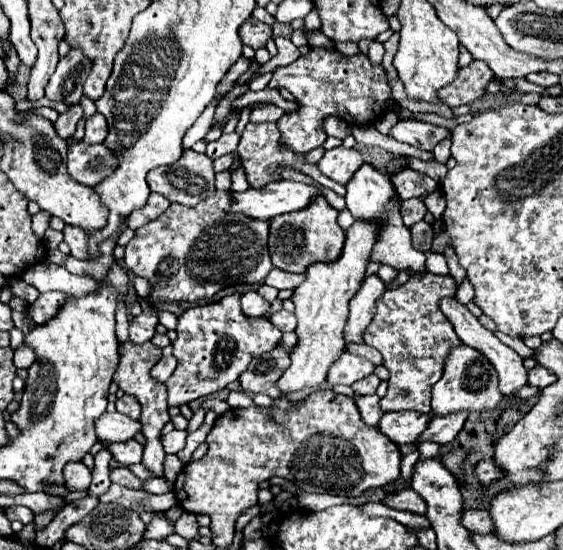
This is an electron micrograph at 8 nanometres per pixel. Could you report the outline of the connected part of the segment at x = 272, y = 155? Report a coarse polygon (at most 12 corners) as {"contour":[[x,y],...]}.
{"contour":[[249,122],[239,156],[253,188],[279,180],[277,166],[291,166],[345,196],[303,156],[277,150],[275,122]]}

